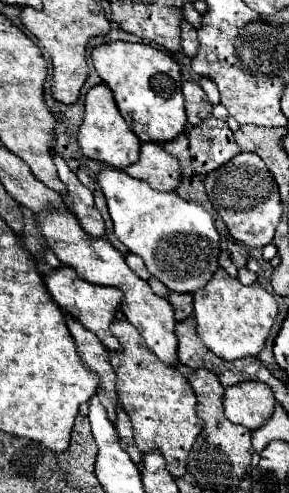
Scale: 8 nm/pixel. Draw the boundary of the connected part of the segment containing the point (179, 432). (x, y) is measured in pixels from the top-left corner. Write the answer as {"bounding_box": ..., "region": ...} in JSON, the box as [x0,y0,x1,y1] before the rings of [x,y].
{"bounding_box":[109,319,201,477],"region":[[[115,319],[111,323],[111,333],[121,343],[121,349],[109,351],[109,363],[117,375],[119,403],[123,403],[123,409],[133,423],[135,443],[141,453],[159,449],[167,461],[167,471],[173,477],[179,477],[185,473],[187,453],[201,431],[201,419],[195,413],[197,403],[193,389],[181,369],[165,367],[157,359],[157,355],[145,345],[139,331],[127,319]]]}

